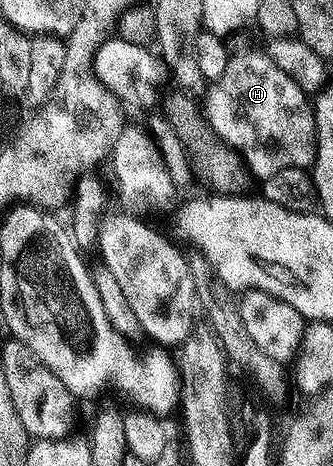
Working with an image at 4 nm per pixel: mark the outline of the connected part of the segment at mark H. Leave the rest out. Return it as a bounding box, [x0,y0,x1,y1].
[202,50,316,180]

